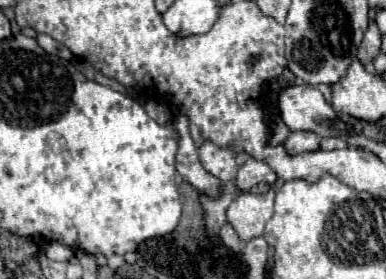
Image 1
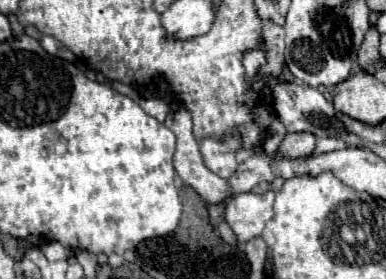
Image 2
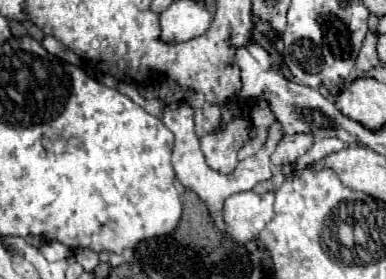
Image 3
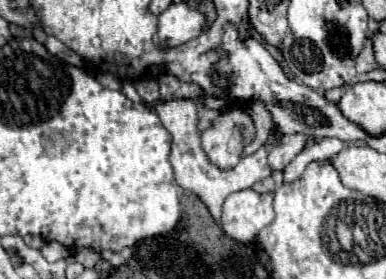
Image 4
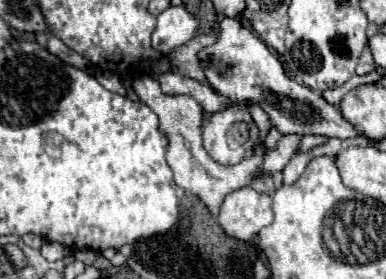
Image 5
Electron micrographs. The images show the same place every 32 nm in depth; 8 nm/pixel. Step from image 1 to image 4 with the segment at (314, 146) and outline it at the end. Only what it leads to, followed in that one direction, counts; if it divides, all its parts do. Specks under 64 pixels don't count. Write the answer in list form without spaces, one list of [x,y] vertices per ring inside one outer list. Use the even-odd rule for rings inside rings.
[[[292,134],[292,136],[282,136],[274,150],[268,156],[268,164],[272,164],[274,170],[284,170],[308,144],[308,136],[304,134]]]

